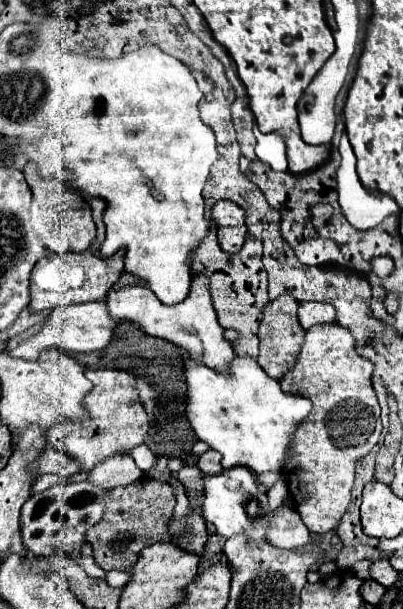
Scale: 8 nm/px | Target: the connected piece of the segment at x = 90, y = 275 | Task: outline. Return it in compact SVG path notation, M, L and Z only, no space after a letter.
M89 247L83 253L51 253L43 257L31 271L31 311L41 313L53 307L65 307L73 303L87 303L105 297L105 293L117 283L123 273L123 251L115 251L109 259L101 255L99 249Z

